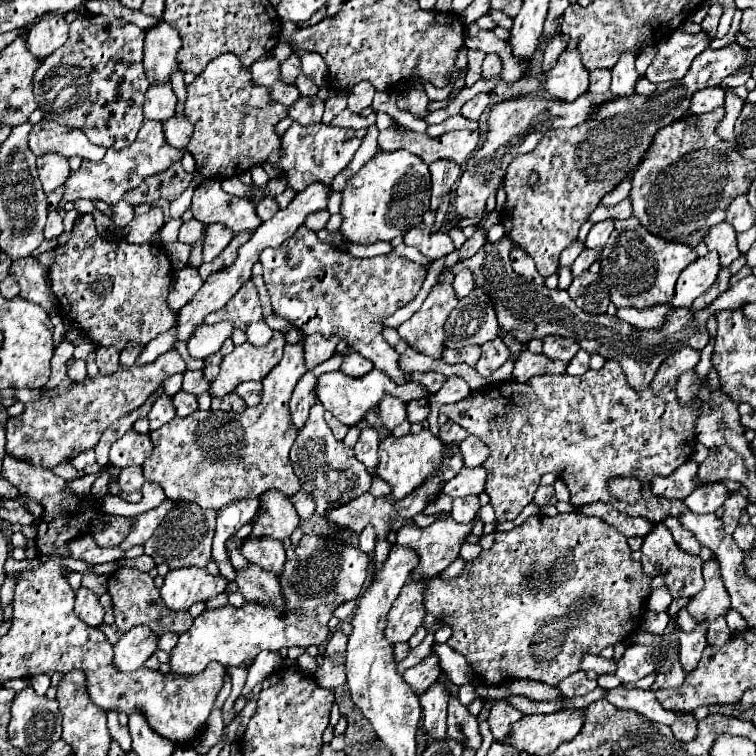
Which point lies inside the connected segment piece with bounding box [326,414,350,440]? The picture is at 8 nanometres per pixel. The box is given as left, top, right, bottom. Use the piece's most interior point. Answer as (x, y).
(339, 430)

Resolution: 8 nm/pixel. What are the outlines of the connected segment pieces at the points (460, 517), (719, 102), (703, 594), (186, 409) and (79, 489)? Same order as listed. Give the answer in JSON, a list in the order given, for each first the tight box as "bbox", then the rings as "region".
[{"bbox":[452,496,480,524],"region":[[[464,496],[464,498],[456,498],[454,500],[454,508],[452,508],[452,518],[460,524],[468,524],[474,520],[476,512],[478,512],[480,504],[478,504],[478,498],[472,498],[472,496]]]},{"bbox":[692,88,724,114],"region":[[[708,88],[708,90],[700,90],[692,96],[692,114],[704,114],[704,112],[712,112],[714,108],[724,106],[724,90],[722,88]]]},{"bbox":[686,560,730,626],"region":[[[716,560],[704,562],[702,576],[704,588],[690,598],[686,608],[698,624],[706,622],[706,626],[710,626],[718,616],[726,616],[730,612],[730,598],[720,576],[720,564]]]},{"bbox":[172,390,198,418],"region":[[[180,390],[174,398],[172,398],[174,406],[176,406],[176,416],[184,418],[188,414],[192,414],[194,410],[198,410],[198,398],[194,394],[188,394],[184,390]]]},{"bbox":[68,466,110,494],"region":[[[104,466],[98,474],[90,474],[90,476],[84,476],[82,480],[80,478],[76,478],[74,482],[70,482],[68,484],[68,488],[72,490],[72,492],[76,492],[76,494],[88,494],[90,492],[90,486],[92,486],[92,482],[102,474],[102,472],[106,472],[106,468],[110,468],[110,466]]]}]

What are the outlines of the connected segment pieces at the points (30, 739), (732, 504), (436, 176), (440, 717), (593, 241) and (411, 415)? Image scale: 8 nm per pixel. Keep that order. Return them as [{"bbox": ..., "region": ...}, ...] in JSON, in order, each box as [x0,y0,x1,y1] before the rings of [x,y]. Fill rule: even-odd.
[{"bbox":[8,684,62,754],"region":[[[28,684],[20,694],[16,694],[12,702],[12,720],[8,726],[8,736],[12,746],[24,750],[26,754],[40,754],[48,750],[56,740],[60,740],[60,734],[62,734],[62,714],[58,710],[56,700],[38,696],[32,684]]]},{"bbox":[722,494,748,534],"region":[[[734,494],[730,496],[726,502],[724,502],[724,516],[722,516],[722,522],[724,522],[724,530],[726,534],[734,534],[736,526],[738,526],[738,518],[742,514],[742,510],[748,506],[748,502],[740,496],[740,494]]]},{"bbox":[430,160,460,210],"region":[[[440,160],[430,164],[430,174],[432,174],[432,210],[438,210],[442,196],[452,190],[460,176],[460,166],[448,160]]]},{"bbox":[422,682,450,738],"region":[[[436,682],[422,696],[422,714],[424,714],[424,730],[430,738],[446,738],[446,708],[448,708],[450,692],[444,684]]]},{"bbox":[586,220,614,248],"region":[[[604,220],[594,224],[594,228],[590,230],[588,238],[586,238],[586,248],[602,248],[608,240],[608,236],[614,230],[614,220]]]},{"bbox":[408,398,428,422],"region":[[[414,398],[408,402],[408,420],[410,422],[424,422],[428,418],[428,402],[424,398]]]}]

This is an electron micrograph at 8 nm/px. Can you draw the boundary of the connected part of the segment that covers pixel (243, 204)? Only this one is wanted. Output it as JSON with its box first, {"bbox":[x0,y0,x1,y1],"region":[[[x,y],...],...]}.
{"bbox":[192,182,260,234],"region":[[[204,182],[192,198],[194,218],[204,224],[222,222],[234,234],[256,230],[260,226],[260,218],[254,206],[246,198],[236,198],[226,194],[220,188],[220,182]]]}

